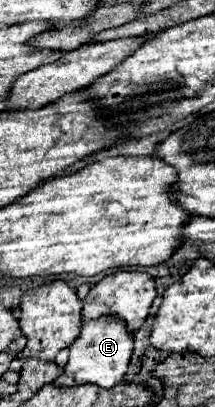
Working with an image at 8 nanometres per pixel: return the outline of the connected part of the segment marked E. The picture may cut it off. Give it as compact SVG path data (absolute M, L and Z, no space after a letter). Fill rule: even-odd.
M95 318L83 322L79 336L69 346L69 362L63 368L63 374L57 378L57 386L75 386L75 384L97 384L101 388L111 388L119 384L127 372L131 352L133 352L133 334L121 322L121 318Z

